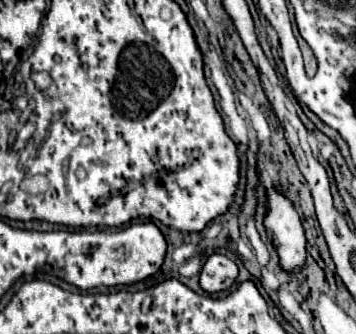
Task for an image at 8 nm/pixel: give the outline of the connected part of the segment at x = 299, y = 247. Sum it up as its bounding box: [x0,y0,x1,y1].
[265,190,305,270]

